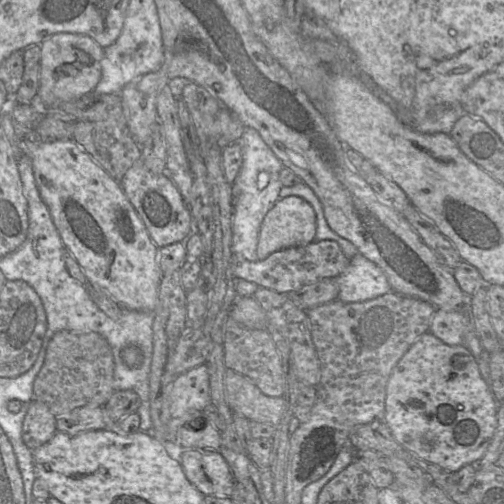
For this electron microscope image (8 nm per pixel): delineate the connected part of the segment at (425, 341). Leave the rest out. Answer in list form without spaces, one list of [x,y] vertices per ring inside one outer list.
[[[429,331],[420,335],[392,369],[384,421],[394,439],[419,458],[449,472],[478,462],[497,426],[498,402],[464,345],[447,345]]]

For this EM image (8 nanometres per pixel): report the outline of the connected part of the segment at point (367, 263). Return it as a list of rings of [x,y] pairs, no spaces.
[[[358,252],[338,277],[338,284],[337,300],[344,303],[363,302],[393,292],[381,268]]]

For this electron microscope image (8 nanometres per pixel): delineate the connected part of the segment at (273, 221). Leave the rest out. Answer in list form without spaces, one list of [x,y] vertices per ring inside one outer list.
[[[298,196],[279,199],[265,215],[259,231],[257,256],[264,260],[270,254],[290,247],[302,246],[315,240],[316,216],[313,207]]]

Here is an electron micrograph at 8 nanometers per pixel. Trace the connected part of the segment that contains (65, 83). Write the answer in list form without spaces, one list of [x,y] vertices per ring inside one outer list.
[[[74,33],[51,35],[41,44],[39,87],[36,101],[43,105],[71,101],[92,93],[101,79],[101,60],[104,48],[91,37]]]

